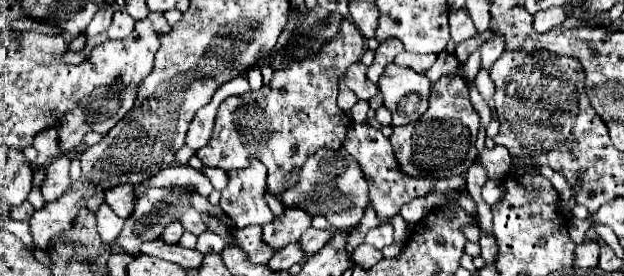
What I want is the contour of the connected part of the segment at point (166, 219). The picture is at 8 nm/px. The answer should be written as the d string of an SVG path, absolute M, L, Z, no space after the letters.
M162 187L162 189L146 189L138 195L138 201L136 201L136 207L134 207L134 213L126 219L120 235L116 237L116 245L126 251L128 255L138 255L140 253L140 245L146 243L146 241L154 241L154 239L160 239L164 227L168 223L174 223L174 221L180 221L180 211L190 207L188 203L188 195L190 193L196 193L194 187Z

